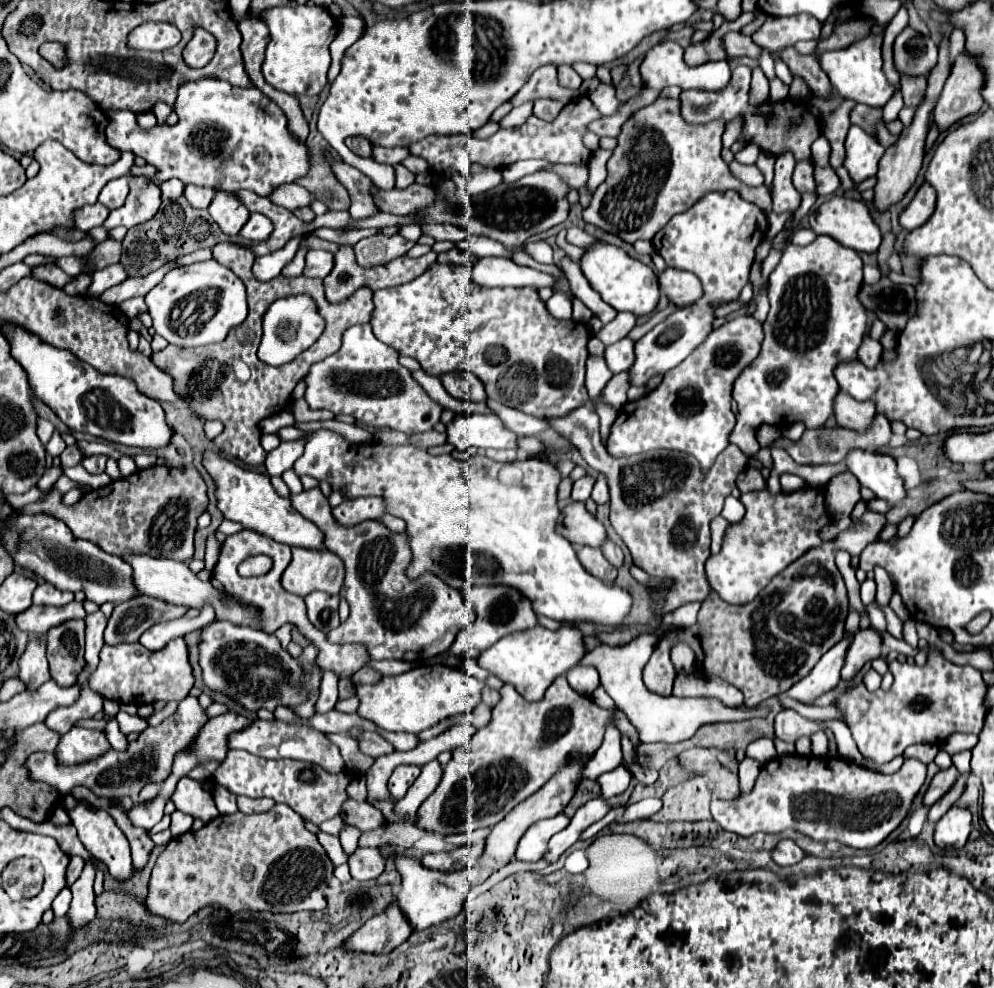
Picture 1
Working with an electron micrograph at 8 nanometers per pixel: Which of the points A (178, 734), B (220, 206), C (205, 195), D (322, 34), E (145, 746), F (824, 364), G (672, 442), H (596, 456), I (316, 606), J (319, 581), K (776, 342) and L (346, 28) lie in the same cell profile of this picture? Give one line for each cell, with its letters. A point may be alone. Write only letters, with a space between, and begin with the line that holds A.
A E
B
C
D
F K
G
H
I
J
L

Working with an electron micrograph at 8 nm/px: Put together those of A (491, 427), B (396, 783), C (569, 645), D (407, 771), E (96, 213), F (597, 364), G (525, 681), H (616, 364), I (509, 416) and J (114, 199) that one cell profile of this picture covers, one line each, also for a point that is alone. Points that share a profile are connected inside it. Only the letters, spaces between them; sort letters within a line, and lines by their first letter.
A
B D
C G
E
F
H
I
J

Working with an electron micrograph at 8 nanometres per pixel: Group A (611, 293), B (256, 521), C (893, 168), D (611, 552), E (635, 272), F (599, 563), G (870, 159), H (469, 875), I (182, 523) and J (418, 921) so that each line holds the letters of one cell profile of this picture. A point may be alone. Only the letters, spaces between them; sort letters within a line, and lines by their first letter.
A E
B
C
D
F
G
H J
I

